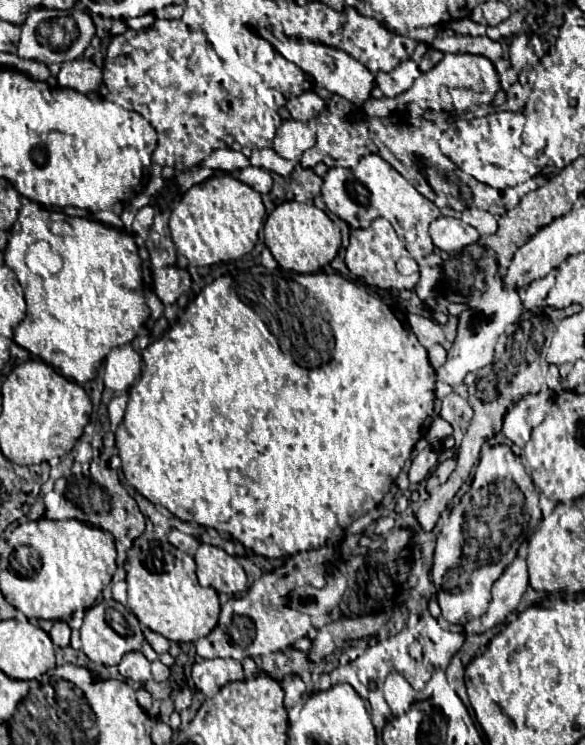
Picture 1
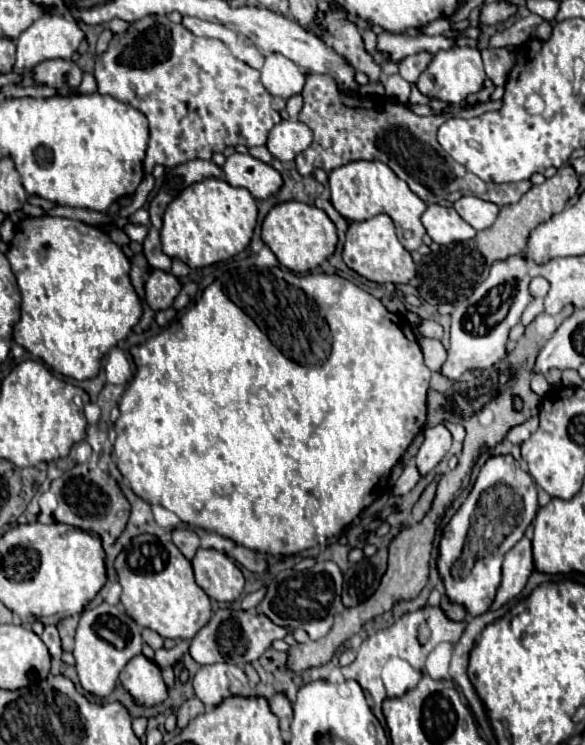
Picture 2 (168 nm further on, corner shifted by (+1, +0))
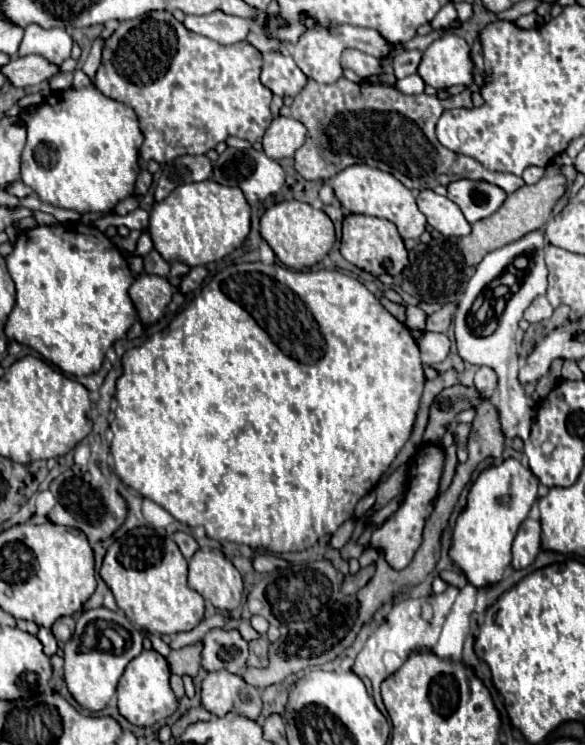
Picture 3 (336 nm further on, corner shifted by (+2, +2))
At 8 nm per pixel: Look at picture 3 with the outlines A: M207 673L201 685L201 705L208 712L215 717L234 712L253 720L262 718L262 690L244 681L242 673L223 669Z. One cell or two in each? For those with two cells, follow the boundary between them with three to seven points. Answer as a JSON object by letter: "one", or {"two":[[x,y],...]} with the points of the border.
{"A":"one"}

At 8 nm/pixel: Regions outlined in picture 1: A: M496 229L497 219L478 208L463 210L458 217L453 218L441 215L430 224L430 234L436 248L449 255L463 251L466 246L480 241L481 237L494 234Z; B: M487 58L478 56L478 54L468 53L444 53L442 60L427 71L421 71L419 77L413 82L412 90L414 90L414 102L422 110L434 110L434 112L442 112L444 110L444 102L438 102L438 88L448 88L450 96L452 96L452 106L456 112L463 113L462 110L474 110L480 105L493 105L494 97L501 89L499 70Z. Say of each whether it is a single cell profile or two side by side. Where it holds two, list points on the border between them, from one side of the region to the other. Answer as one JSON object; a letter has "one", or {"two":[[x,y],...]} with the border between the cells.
{"A":{"two":[[458,216],[466,223],[469,223],[481,236]]},"B":"one"}

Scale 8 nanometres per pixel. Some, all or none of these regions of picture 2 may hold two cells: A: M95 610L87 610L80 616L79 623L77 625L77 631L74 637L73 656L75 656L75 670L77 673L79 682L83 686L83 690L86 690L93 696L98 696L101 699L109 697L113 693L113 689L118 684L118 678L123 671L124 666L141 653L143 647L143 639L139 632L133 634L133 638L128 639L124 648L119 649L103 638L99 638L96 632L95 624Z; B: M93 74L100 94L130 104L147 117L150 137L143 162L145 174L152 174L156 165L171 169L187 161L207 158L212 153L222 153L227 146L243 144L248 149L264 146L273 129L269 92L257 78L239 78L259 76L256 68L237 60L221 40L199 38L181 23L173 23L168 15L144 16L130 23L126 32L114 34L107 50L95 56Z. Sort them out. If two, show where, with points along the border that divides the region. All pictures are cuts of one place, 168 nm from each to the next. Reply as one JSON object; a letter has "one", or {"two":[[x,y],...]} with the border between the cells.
{"A":"one","B":"one"}

